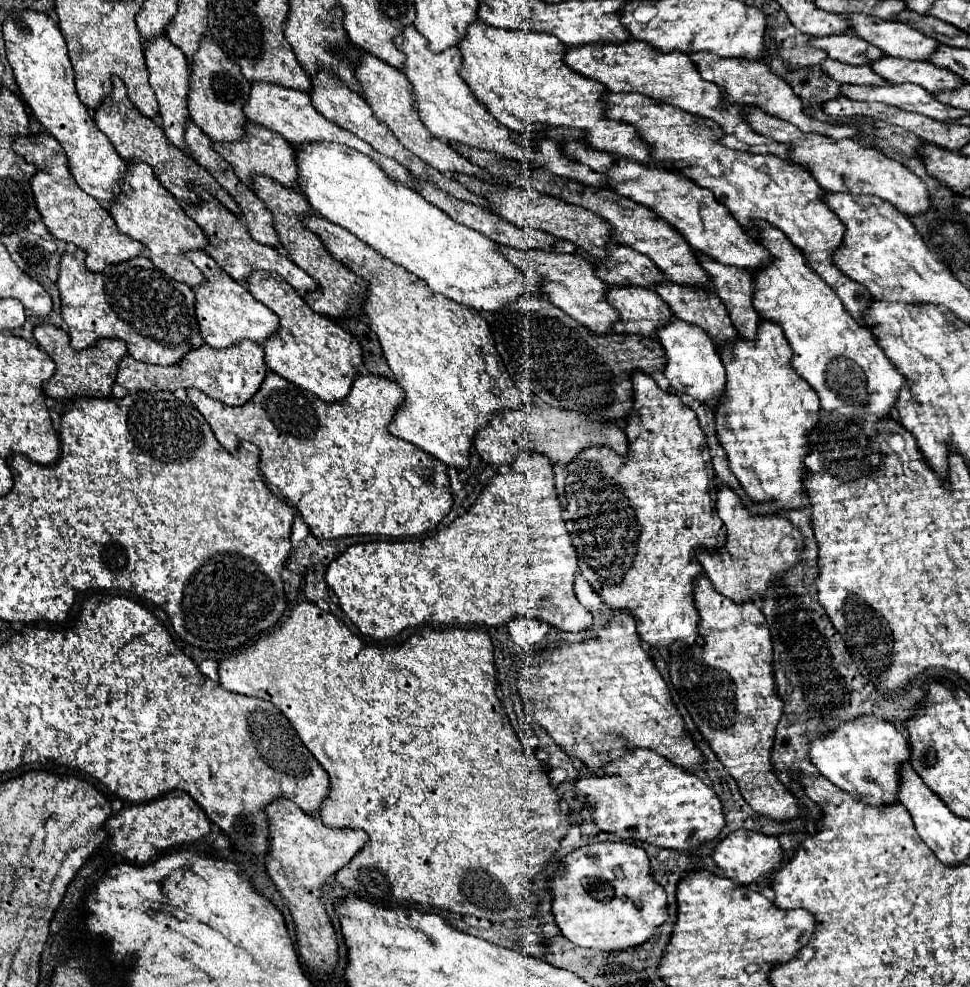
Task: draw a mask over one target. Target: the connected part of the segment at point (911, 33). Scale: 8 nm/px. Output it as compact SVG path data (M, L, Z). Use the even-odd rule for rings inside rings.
M854 13L848 17L848 21L858 37L876 45L890 57L930 61L938 47L938 41L918 33L900 21L882 21L864 13Z

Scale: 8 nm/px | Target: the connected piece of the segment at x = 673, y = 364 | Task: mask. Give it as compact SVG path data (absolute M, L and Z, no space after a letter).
M674 319L666 327L658 329L658 339L666 351L666 357L668 357L664 377L670 381L672 389L716 409L726 393L726 375L724 375L720 355L716 351L714 343L710 341L710 337L706 333L702 333L700 327L688 325L680 319Z

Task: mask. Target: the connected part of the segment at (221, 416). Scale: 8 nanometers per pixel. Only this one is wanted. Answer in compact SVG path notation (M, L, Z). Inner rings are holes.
M268 371L260 391L242 407L228 407L198 389L188 389L188 397L200 409L216 439L228 453L236 453L242 441L250 441L260 447L260 471L266 481L274 485L286 501L300 509L304 523L318 539L338 539L350 535L382 535L392 539L416 537L436 529L452 509L454 499L450 493L446 465L416 449L408 441L388 433L388 423L400 405L404 405L406 397L396 381L376 375L358 375L344 401L324 403L308 391L294 387L274 371ZM404 469L414 469L426 485L410 487L410 483L402 477Z

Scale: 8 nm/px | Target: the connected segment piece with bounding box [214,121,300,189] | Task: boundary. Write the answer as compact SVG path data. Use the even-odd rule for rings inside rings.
M246 123L246 135L242 137L242 141L236 143L214 143L214 149L232 165L234 173L240 177L240 181L244 185L248 185L250 189L254 189L254 177L258 175L266 175L274 181L278 181L284 187L292 187L298 189L298 167L296 167L296 149L278 133L258 127L254 123Z

